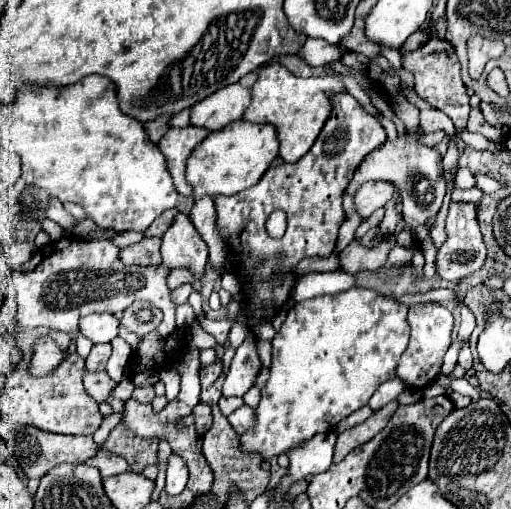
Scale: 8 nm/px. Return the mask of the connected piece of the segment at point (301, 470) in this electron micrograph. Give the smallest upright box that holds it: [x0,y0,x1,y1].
[275,430,337,492]

